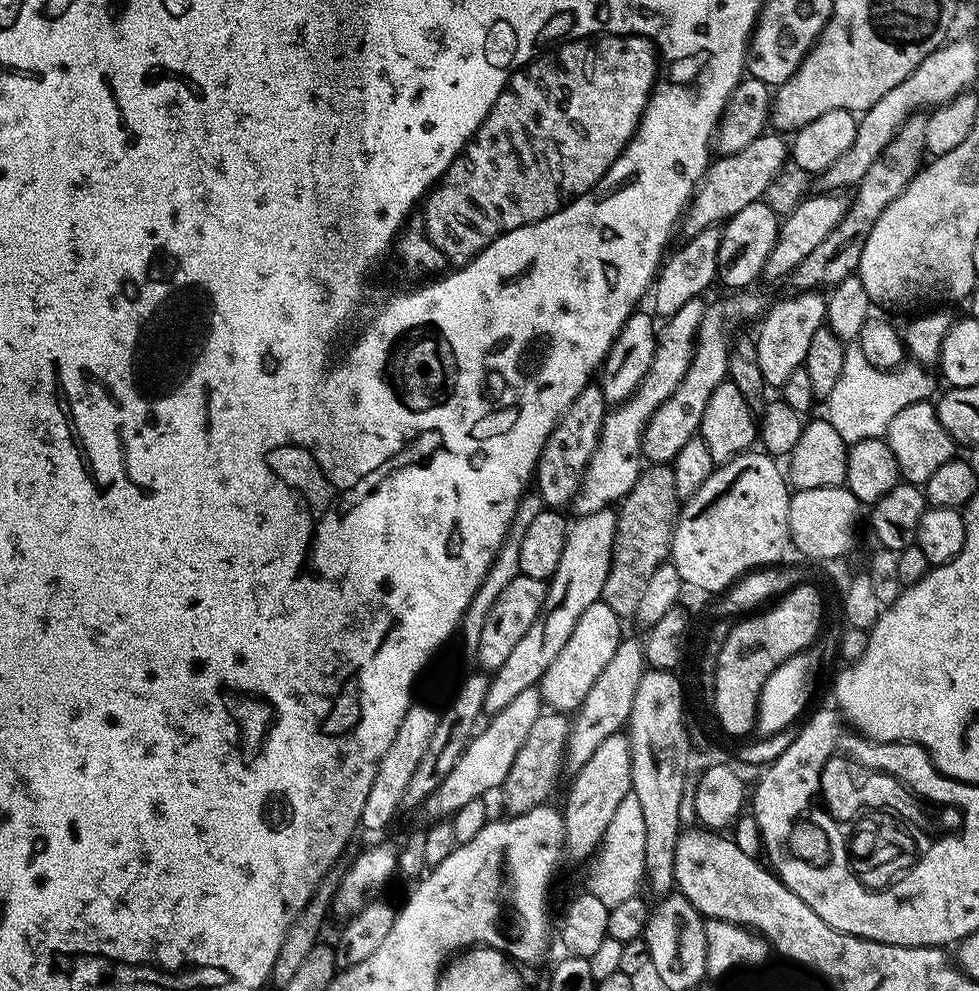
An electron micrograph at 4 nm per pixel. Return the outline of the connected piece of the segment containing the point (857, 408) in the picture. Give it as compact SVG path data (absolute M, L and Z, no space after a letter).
M859 346L845 347L844 353L846 362L842 362L842 374L826 398L826 419L850 446L870 438L887 437L890 422L894 422L898 410L928 400L936 388L937 377L932 377L927 367L915 362L905 362L899 368L883 372L866 362L866 354L862 354Z

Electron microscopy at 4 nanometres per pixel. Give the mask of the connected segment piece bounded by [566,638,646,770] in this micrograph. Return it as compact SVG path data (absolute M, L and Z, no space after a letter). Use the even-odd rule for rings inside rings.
M621 639L618 650L614 650L602 674L598 674L594 686L590 686L590 694L586 694L582 706L571 717L566 749L566 764L569 769L586 766L594 750L598 750L598 746L602 746L606 738L617 735L628 724L634 706L634 694L638 694L638 682L642 682L645 671L643 643L639 639Z

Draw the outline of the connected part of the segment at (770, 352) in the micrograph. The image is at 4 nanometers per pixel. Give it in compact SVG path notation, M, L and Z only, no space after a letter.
M800 290L796 296L788 296L776 305L769 307L759 321L760 333L756 336L756 364L760 367L760 376L776 390L783 389L786 378L794 374L803 365L806 349L810 347L810 338L814 330L825 327L825 297L816 290Z

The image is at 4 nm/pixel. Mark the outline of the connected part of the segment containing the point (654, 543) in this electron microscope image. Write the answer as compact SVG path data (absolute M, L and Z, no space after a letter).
M666 464L645 467L638 482L634 482L632 489L619 501L612 561L600 594L600 599L610 606L610 610L614 610L614 614L622 618L635 617L646 582L650 582L650 574L654 574L654 570L669 559L672 531L676 528L676 517L681 507L682 501L674 486L674 474Z

